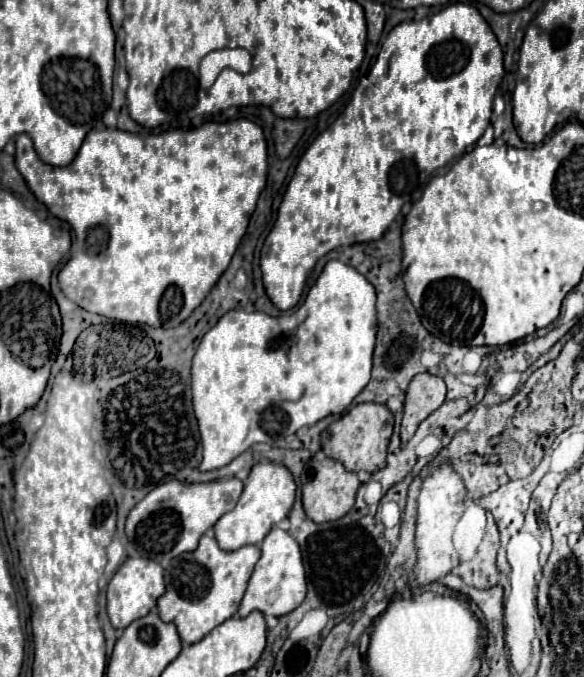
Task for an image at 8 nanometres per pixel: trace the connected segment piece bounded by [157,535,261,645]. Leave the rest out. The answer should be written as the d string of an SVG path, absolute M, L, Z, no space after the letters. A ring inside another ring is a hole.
M203 535L195 551L183 553L171 561L173 565L165 573L167 591L157 601L159 617L177 625L179 637L185 645L199 643L209 631L237 613L259 557L261 549L257 545L245 545L237 551L223 551L215 537Z

